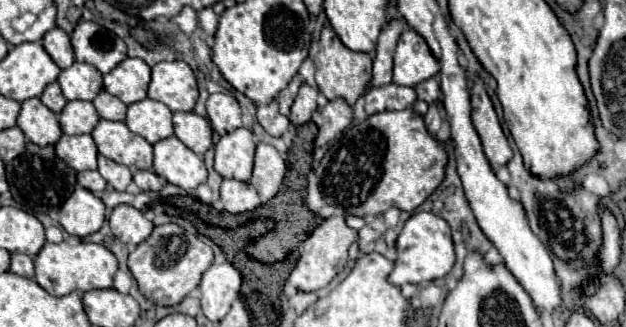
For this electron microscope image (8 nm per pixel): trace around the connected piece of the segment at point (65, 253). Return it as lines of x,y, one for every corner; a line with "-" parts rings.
58,225
46,227
46,237
50,243
46,243
40,249
40,253
34,257
34,267
36,267
34,279
50,295
60,297
60,295
68,295
72,291
84,293
84,291
92,291
92,289
112,287
112,277
118,269
118,261
104,245
84,243
79,237
70,237
68,240
62,241
64,235

